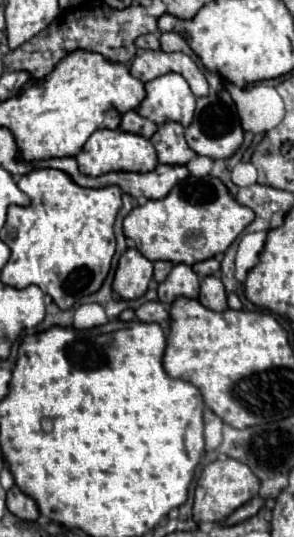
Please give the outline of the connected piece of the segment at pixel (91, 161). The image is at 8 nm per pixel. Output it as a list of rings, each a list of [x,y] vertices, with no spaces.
[[[98,129],[90,135],[90,139],[86,141],[86,145],[82,147],[82,151],[76,155],[78,167],[82,175],[90,175],[90,177],[98,177],[110,171],[154,171],[154,167],[158,165],[156,159],[156,149],[152,147],[152,143],[148,139],[144,139],[142,135],[132,135],[132,133],[124,133],[120,129]]]

